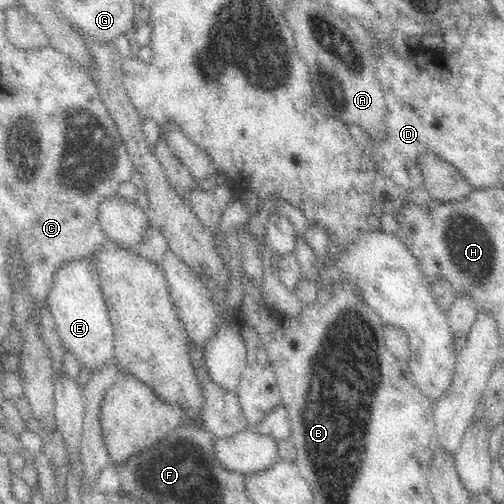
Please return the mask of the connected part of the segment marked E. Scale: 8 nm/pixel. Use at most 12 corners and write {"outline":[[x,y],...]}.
{"outline":[[90,262],[64,264],[46,302],[57,339],[86,371],[114,356]]}

